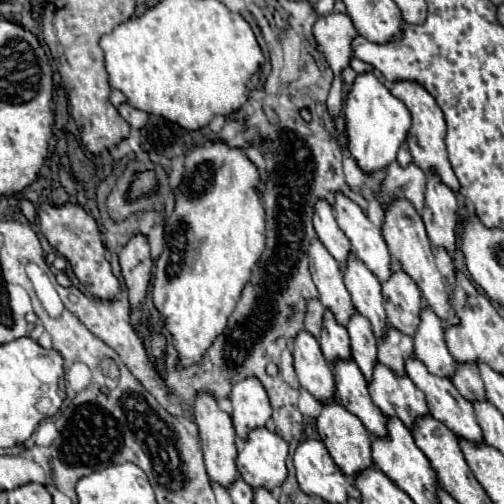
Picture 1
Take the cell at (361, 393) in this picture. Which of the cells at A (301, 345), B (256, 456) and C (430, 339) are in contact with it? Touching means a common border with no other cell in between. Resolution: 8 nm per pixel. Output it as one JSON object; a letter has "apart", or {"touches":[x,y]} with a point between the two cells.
{"A":{"touches":[333,380]},"B":"apart","C":"apart"}

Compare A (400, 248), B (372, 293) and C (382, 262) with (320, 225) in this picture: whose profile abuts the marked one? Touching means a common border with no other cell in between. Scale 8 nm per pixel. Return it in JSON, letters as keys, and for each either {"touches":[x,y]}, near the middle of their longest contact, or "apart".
{"A":"apart","B":{"touches":[346,258]},"C":{"touches":[340,228]}}

